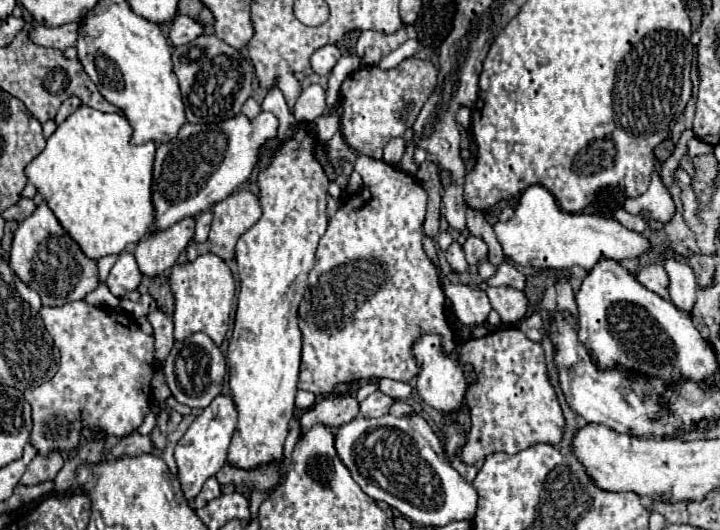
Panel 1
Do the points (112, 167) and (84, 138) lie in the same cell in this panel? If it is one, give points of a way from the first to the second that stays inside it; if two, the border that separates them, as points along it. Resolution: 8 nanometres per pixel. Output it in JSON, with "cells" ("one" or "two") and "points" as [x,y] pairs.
{"cells":"one","points":[[96,155]]}

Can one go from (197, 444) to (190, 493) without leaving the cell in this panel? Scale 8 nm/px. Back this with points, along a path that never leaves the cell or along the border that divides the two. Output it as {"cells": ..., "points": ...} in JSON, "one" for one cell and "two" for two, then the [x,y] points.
{"cells":"one","points":[[204,458],[196,487]]}

